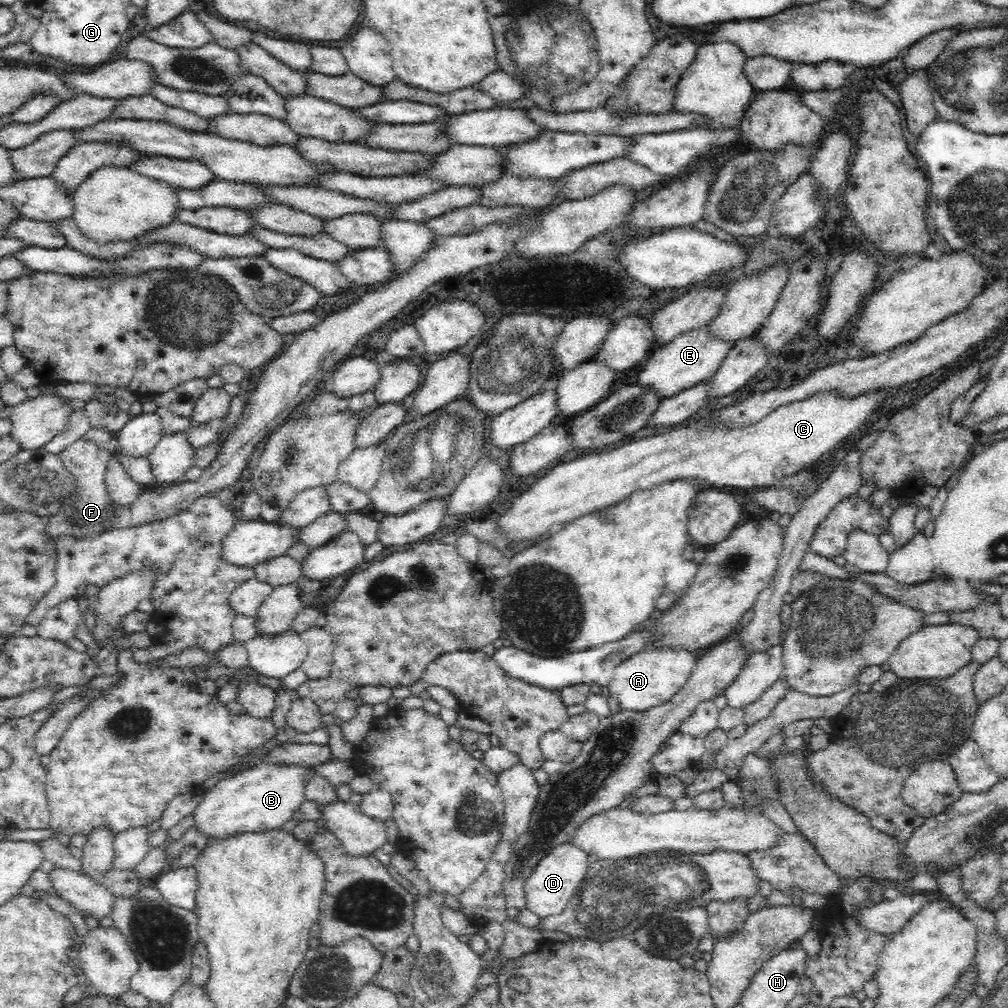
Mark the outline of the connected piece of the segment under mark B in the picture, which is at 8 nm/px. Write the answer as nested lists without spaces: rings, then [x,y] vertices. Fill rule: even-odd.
[[[256,763],[254,767],[247,768],[237,775],[219,780],[212,789],[206,790],[202,803],[193,812],[193,825],[209,840],[213,838],[227,839],[231,835],[254,833],[280,829],[289,821],[301,802],[305,800],[305,782],[308,774],[314,772],[313,768],[303,767],[301,764],[290,766],[284,763]]]

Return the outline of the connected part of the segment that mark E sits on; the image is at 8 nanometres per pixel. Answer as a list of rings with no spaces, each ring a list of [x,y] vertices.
[[[708,326],[684,332],[672,342],[653,349],[648,356],[648,361],[639,372],[635,384],[654,389],[664,399],[674,396],[680,391],[712,378],[733,346],[734,342],[726,342],[721,338],[711,336]]]

